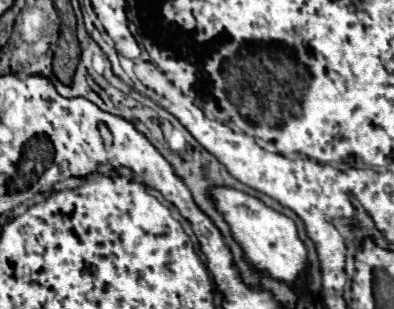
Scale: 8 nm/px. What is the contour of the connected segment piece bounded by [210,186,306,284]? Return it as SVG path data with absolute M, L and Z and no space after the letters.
M220 186L220 188L212 188L210 192L216 200L216 208L224 214L238 242L246 242L246 254L252 266L276 280L296 284L306 266L306 246L298 238L296 224L288 216L262 204L258 198L238 192L234 188Z

